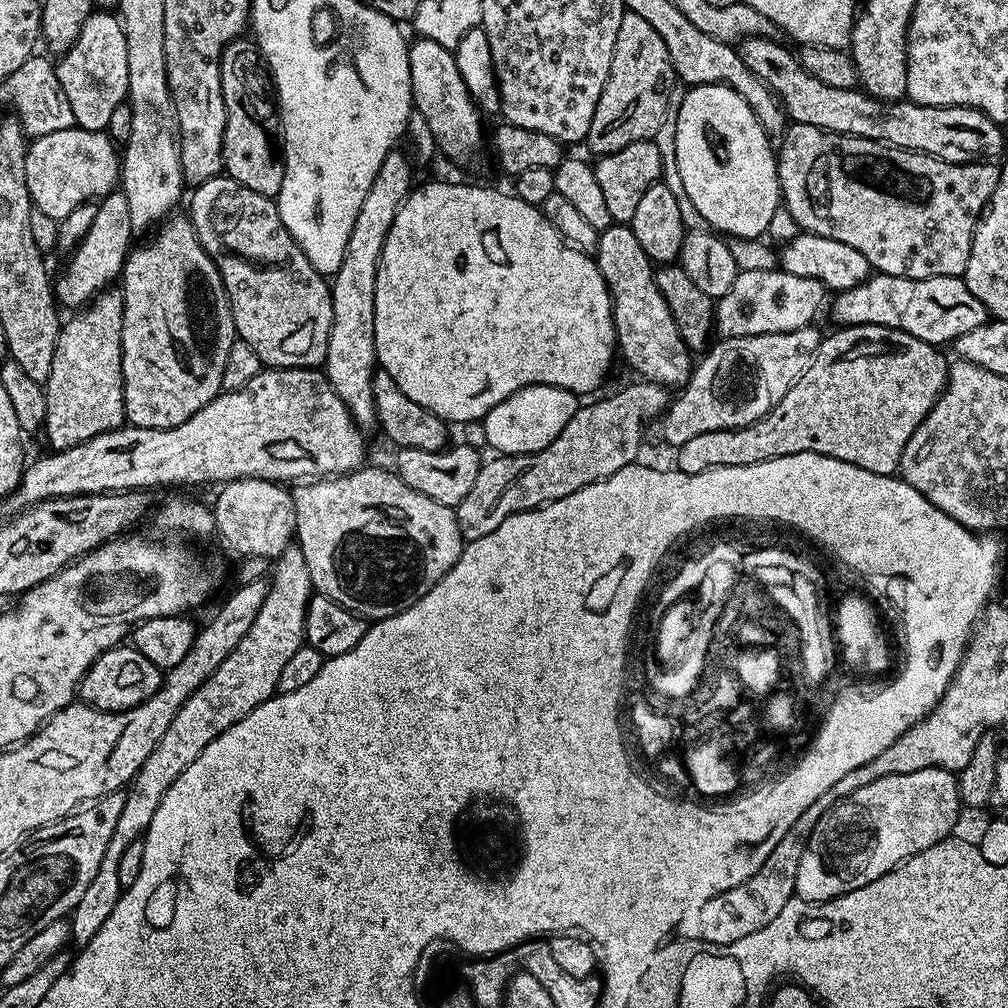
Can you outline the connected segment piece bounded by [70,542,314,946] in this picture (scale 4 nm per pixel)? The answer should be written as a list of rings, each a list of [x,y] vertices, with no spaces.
[[[290,543],[280,556],[275,557],[272,566],[266,602],[262,602],[258,618],[254,618],[242,642],[230,650],[226,662],[222,662],[222,666],[218,666],[218,670],[214,670],[214,674],[210,674],[210,678],[206,678],[206,682],[186,698],[182,710],[174,714],[174,722],[170,722],[166,734],[162,734],[158,746],[154,746],[146,762],[142,762],[140,771],[127,785],[122,814],[118,814],[114,834],[106,846],[106,854],[102,854],[102,866],[98,866],[98,874],[94,874],[90,886],[86,886],[82,898],[78,898],[78,906],[74,906],[70,913],[70,940],[73,945],[88,944],[90,938],[102,930],[106,918],[114,914],[114,906],[118,906],[122,891],[118,882],[118,862],[126,846],[141,839],[148,831],[150,818],[154,818],[154,810],[158,810],[169,786],[200,757],[202,750],[206,750],[214,738],[218,738],[218,734],[230,730],[230,726],[242,722],[242,718],[246,718],[246,714],[259,704],[277,695],[278,680],[286,662],[306,644],[304,623],[314,589],[300,545]]]

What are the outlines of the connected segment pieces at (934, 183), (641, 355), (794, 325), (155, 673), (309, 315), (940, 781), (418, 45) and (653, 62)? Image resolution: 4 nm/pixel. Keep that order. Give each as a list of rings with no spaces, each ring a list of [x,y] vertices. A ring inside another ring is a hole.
[[[789,123],[778,140],[776,169],[780,179],[780,195],[783,207],[788,208],[797,229],[814,234],[822,234],[822,238],[834,238],[838,242],[846,242],[846,246],[854,246],[854,250],[862,250],[877,273],[885,276],[901,276],[902,278],[938,278],[939,276],[963,277],[966,262],[970,262],[972,239],[976,229],[976,221],[980,213],[994,194],[994,186],[998,186],[1000,168],[992,162],[973,162],[971,164],[955,164],[934,158],[925,152],[911,152],[905,148],[893,148],[890,144],[882,144],[879,140],[867,140],[861,136],[843,136],[837,132],[827,132],[814,126]]]
[[[614,222],[601,232],[594,259],[612,296],[612,317],[619,355],[624,355],[625,362],[640,375],[637,377],[641,381],[662,384],[669,390],[687,384],[694,367],[693,353],[686,342],[682,342],[678,326],[674,326],[670,308],[662,298],[662,290],[658,290],[656,285],[654,262],[646,250],[642,250],[638,238],[634,238],[632,227]]]
[[[773,266],[766,270],[737,271],[734,278],[734,286],[726,290],[724,296],[715,301],[716,323],[715,331],[721,337],[726,336],[753,336],[754,334],[782,334],[786,330],[798,330],[809,327],[812,320],[820,312],[820,307],[825,307],[826,289],[821,280],[814,278],[798,278],[798,274],[790,274]]]
[[[117,646],[106,650],[86,670],[80,680],[78,696],[85,704],[102,710],[103,712],[127,712],[129,708],[146,702],[162,687],[162,670],[138,654],[138,650],[131,646]]]
[[[224,174],[195,185],[195,187],[191,189],[191,192],[192,201],[189,202],[186,212],[192,221],[194,230],[198,234],[198,242],[202,242],[206,254],[210,254],[210,258],[222,278],[224,289],[228,295],[228,301],[230,302],[230,310],[234,314],[234,326],[236,327],[237,337],[244,340],[246,346],[250,346],[250,350],[254,350],[254,354],[258,354],[261,365],[267,366],[268,368],[319,369],[326,358],[326,350],[330,342],[330,326],[334,318],[332,290],[329,281],[321,276],[318,270],[314,270],[314,266],[310,266],[310,258],[306,258],[306,254],[300,249],[298,242],[294,242],[294,238],[286,230],[286,226],[280,217],[280,211],[276,209],[275,199],[270,196],[258,194],[254,190],[242,186],[237,180],[229,180],[227,175]]]
[[[927,768],[914,774],[894,774],[854,790],[854,794],[826,810],[818,826],[814,826],[802,854],[802,862],[798,862],[796,896],[811,904],[821,904],[835,896],[858,890],[874,882],[874,878],[882,878],[882,874],[894,870],[903,860],[953,835],[957,831],[956,819],[960,812],[962,805],[957,773],[947,772],[945,768]]]
[[[416,38],[409,43],[408,61],[410,62],[410,86],[412,87],[412,103],[426,118],[430,126],[432,140],[441,153],[445,152],[456,164],[468,164],[480,152],[480,147],[485,147],[486,132],[484,136],[484,124],[482,113],[475,100],[472,99],[470,90],[462,78],[462,74],[456,65],[456,58],[451,48],[443,48],[437,42]]]
[[[625,11],[614,42],[609,77],[604,82],[587,134],[586,146],[593,152],[593,157],[614,154],[614,150],[622,150],[622,146],[655,138],[666,118],[668,95],[673,85],[672,59],[666,50],[666,42],[658,38],[658,30],[654,30],[650,22]]]

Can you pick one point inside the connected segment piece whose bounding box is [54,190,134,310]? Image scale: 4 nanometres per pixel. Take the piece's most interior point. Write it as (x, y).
(98, 260)

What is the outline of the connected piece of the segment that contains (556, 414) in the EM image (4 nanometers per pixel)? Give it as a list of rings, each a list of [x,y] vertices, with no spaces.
[[[531,384],[498,402],[494,410],[487,412],[482,421],[484,436],[488,444],[497,453],[505,456],[524,456],[528,452],[546,450],[562,430],[566,430],[566,422],[574,418],[581,401],[577,393],[550,386],[549,384]]]

